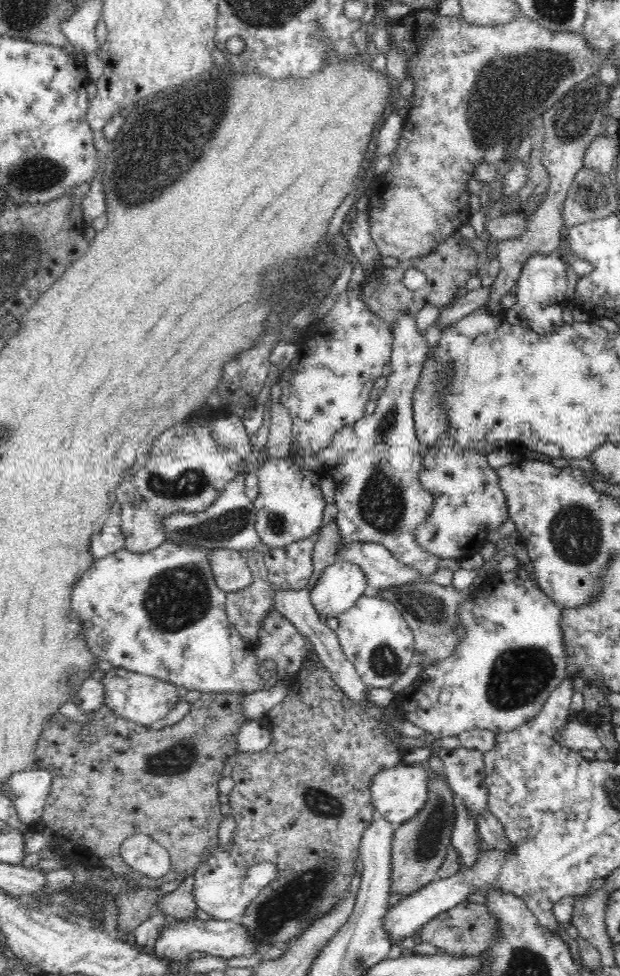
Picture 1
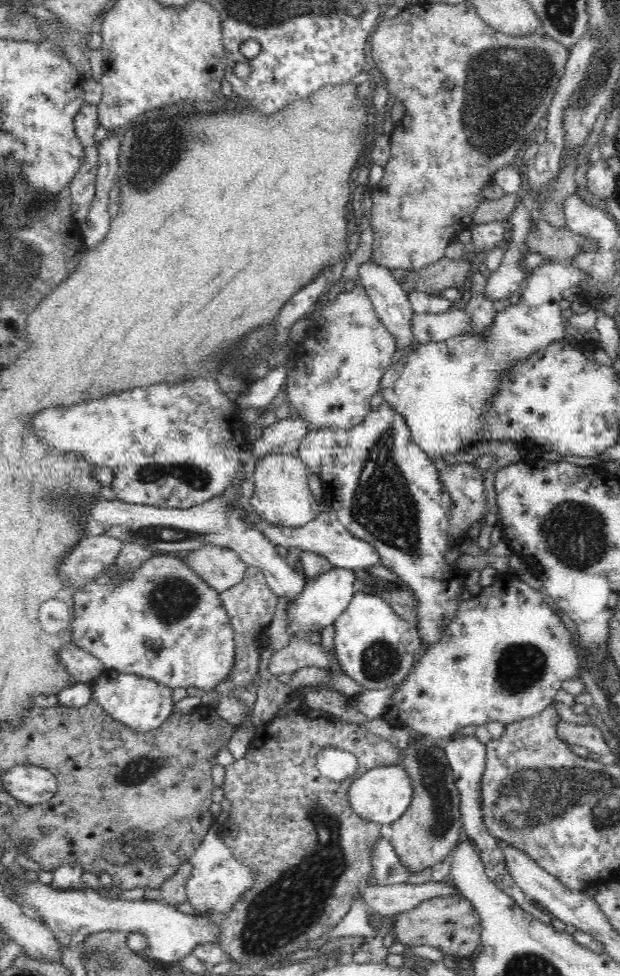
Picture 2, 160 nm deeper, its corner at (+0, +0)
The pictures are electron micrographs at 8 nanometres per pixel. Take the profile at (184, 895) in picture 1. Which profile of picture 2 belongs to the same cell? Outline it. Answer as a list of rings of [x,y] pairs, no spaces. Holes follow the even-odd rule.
[[[190,860],[182,861],[178,872],[168,878],[160,888],[145,889],[144,899],[164,901],[169,905],[176,906],[187,900],[187,883],[192,873],[192,863]]]

